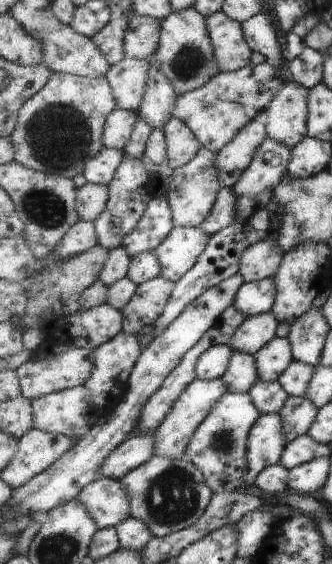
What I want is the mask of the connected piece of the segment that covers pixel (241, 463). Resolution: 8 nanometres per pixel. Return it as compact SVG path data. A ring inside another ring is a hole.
M229 391L216 403L207 420L196 431L188 447L188 459L202 470L215 495L222 491L232 493L244 489L244 477L250 473L248 445L252 430L262 416L251 393Z

